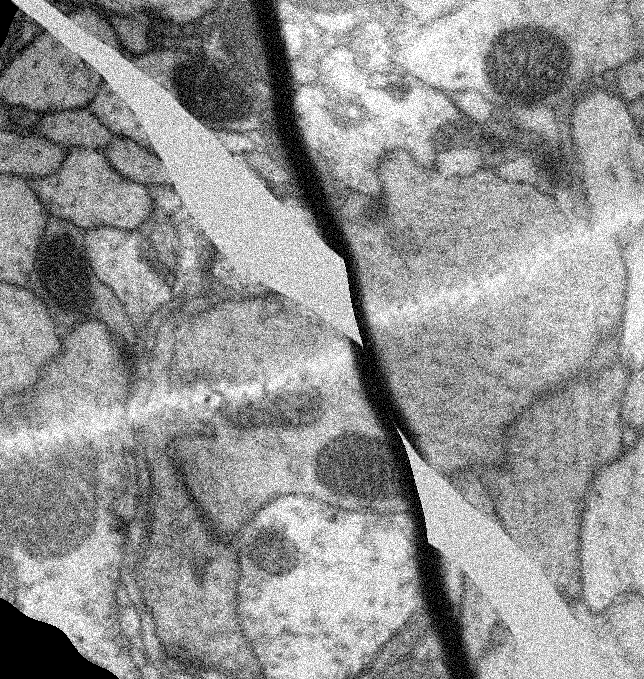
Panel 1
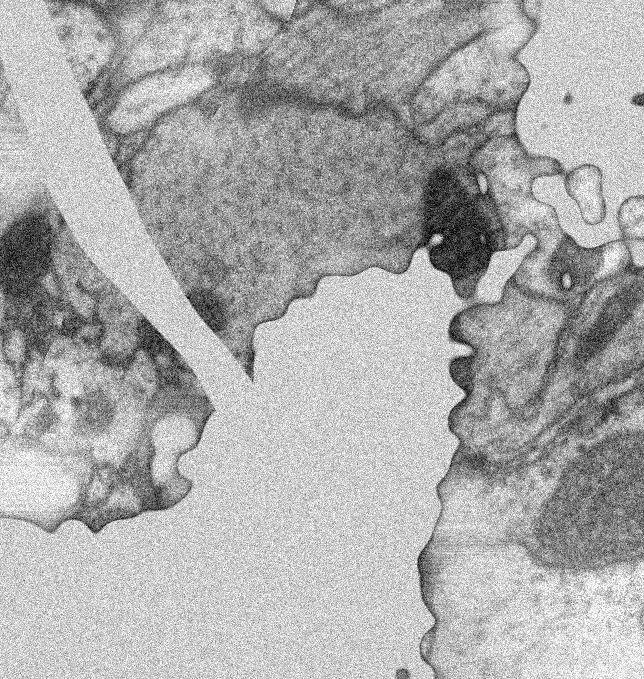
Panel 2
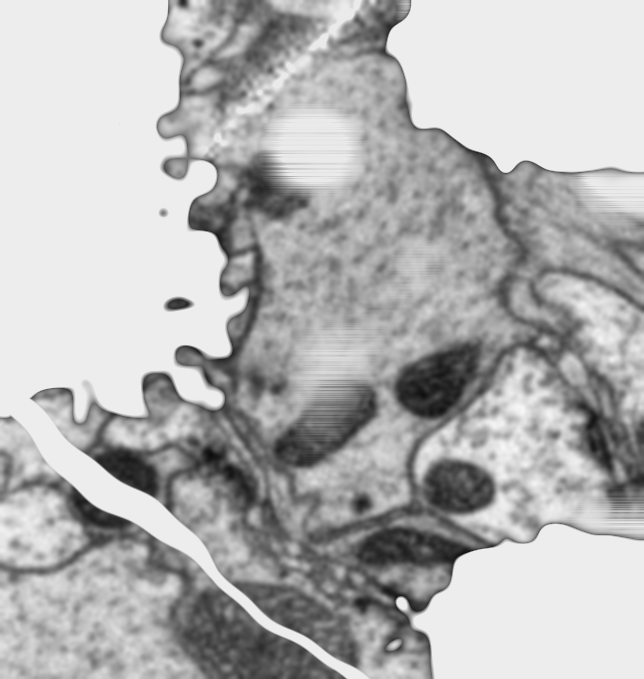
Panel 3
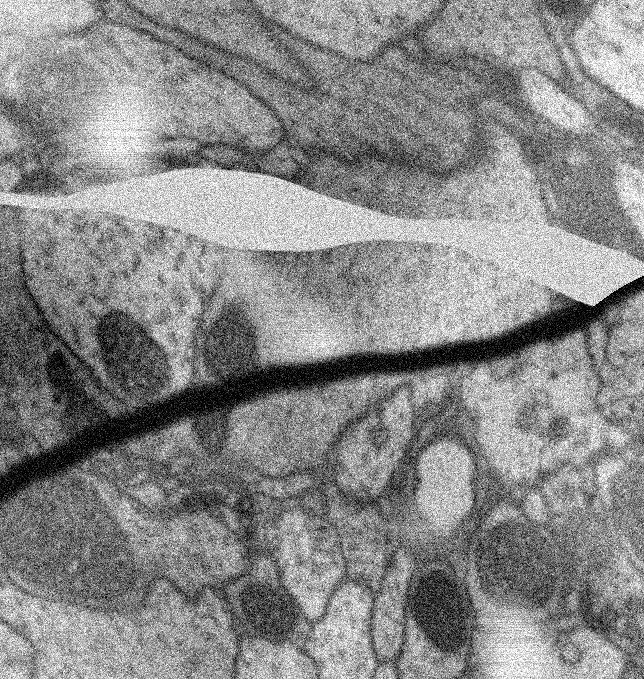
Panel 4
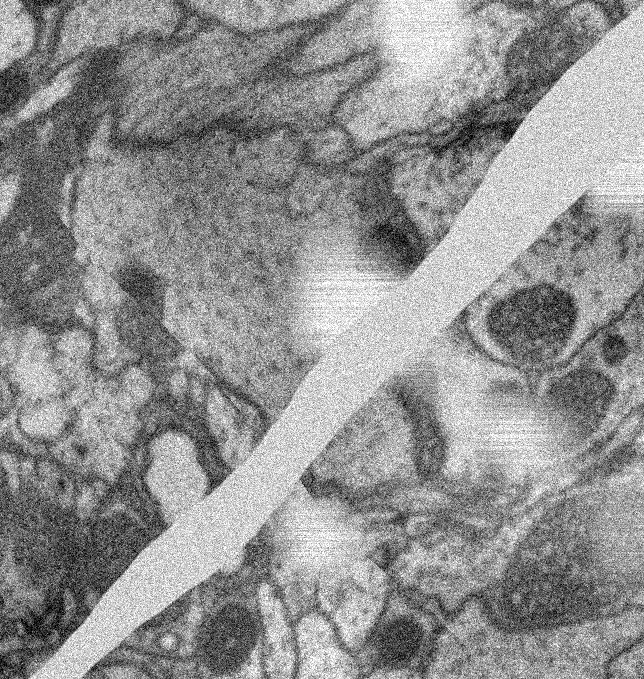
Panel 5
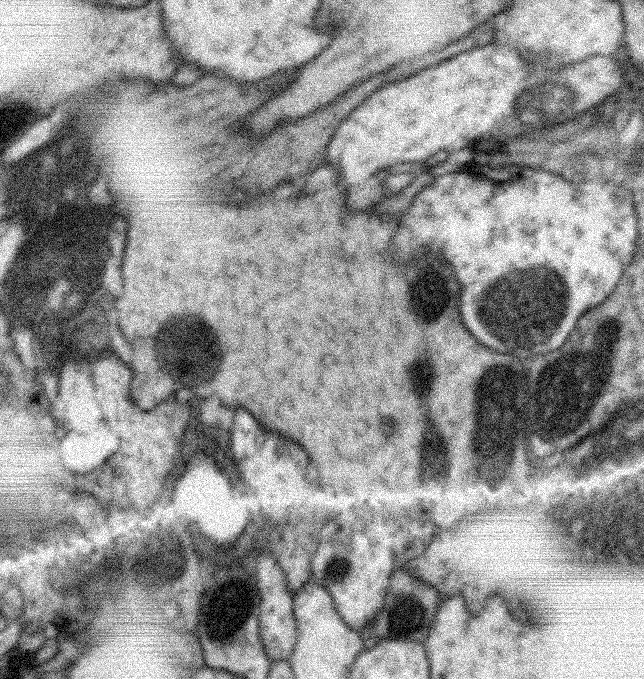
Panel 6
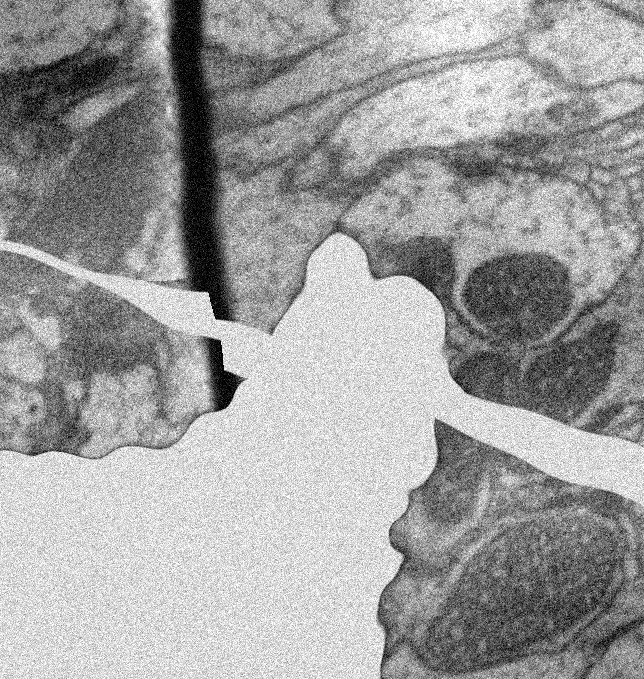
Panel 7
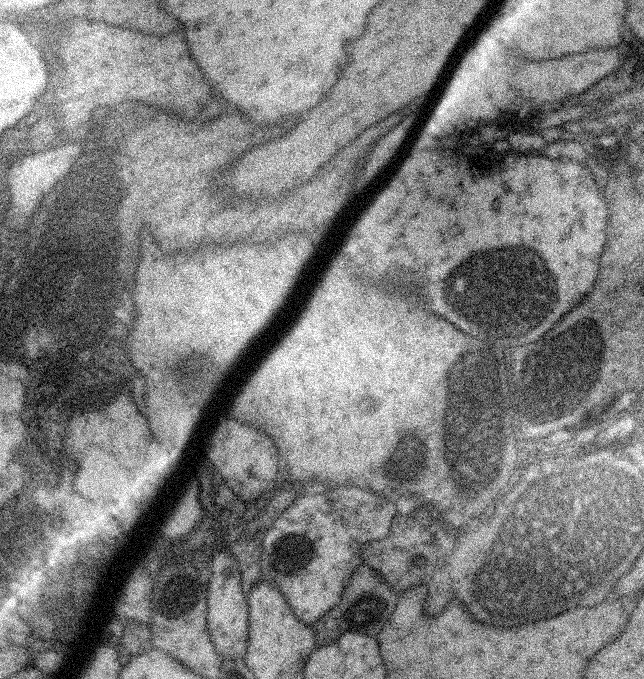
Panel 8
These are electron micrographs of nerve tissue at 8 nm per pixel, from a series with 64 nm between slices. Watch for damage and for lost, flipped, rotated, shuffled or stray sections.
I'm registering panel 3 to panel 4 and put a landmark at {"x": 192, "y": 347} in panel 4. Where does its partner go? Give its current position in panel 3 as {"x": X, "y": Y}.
{"x": 443, "y": 423}

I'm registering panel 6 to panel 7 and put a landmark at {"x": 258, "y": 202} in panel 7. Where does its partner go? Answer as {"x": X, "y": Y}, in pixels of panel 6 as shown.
{"x": 314, "y": 234}

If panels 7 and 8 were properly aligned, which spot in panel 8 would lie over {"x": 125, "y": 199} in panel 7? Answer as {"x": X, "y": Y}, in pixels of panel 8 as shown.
{"x": 99, "y": 247}

